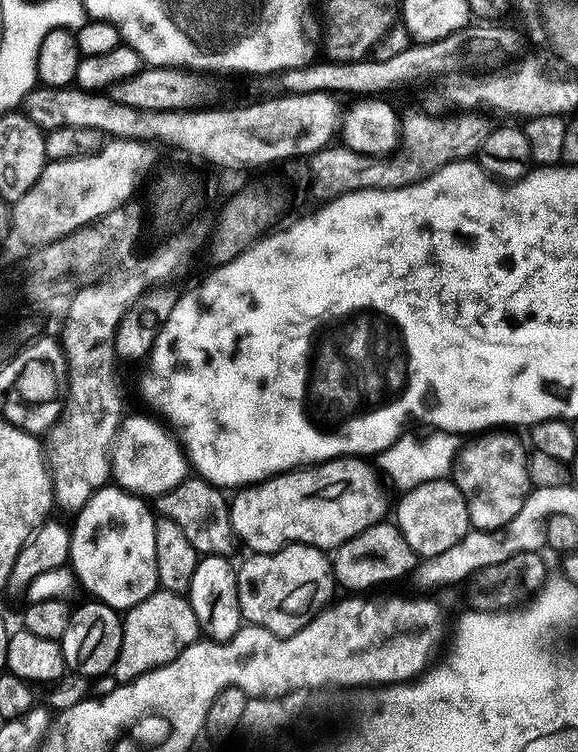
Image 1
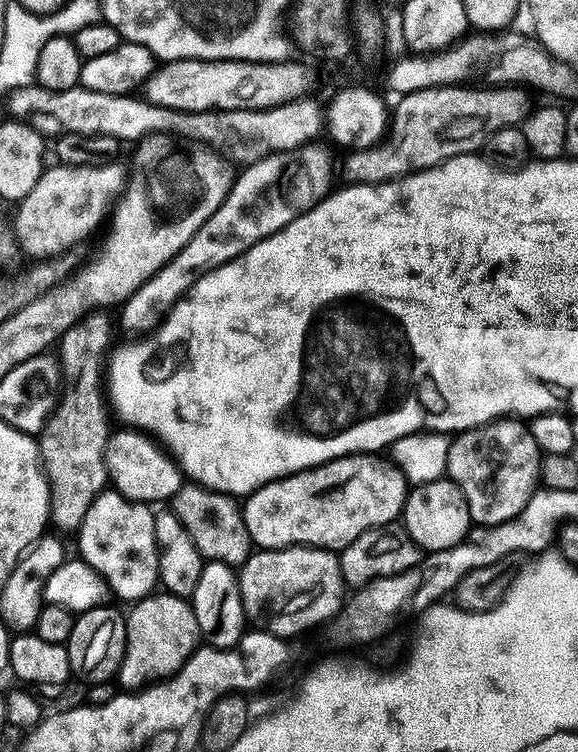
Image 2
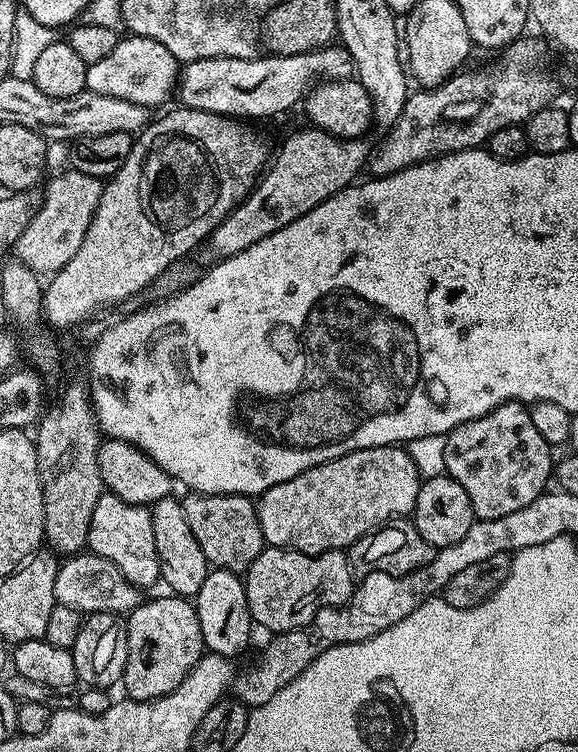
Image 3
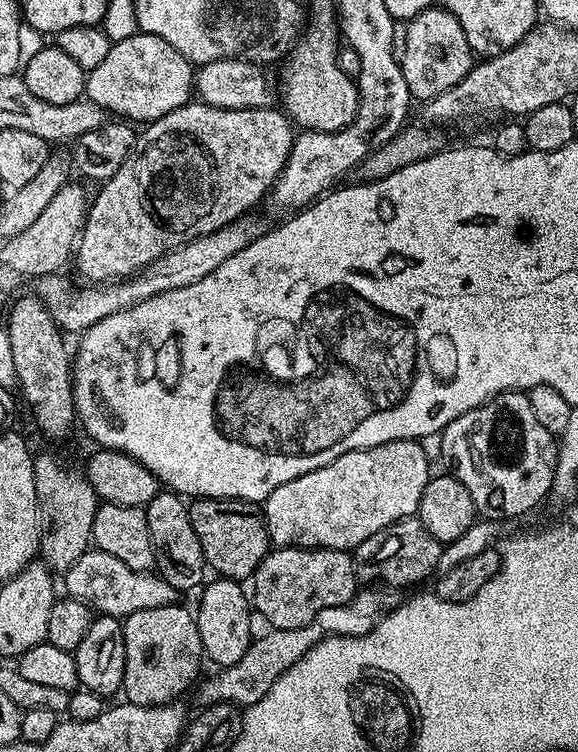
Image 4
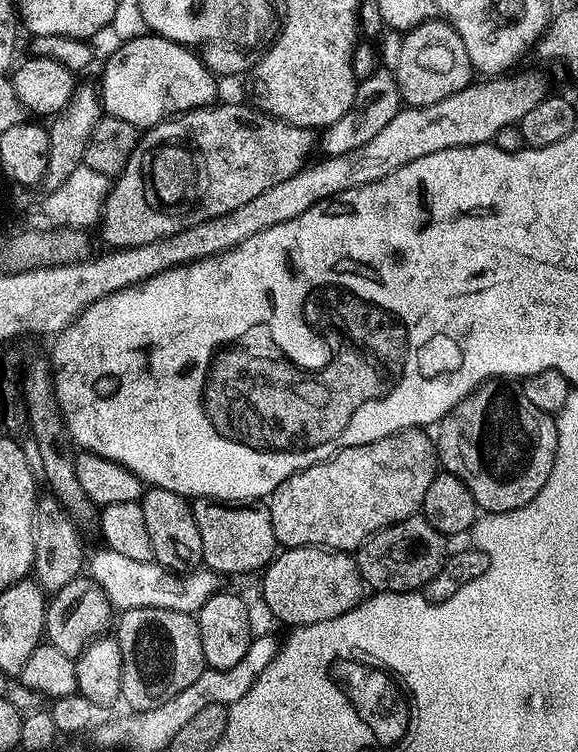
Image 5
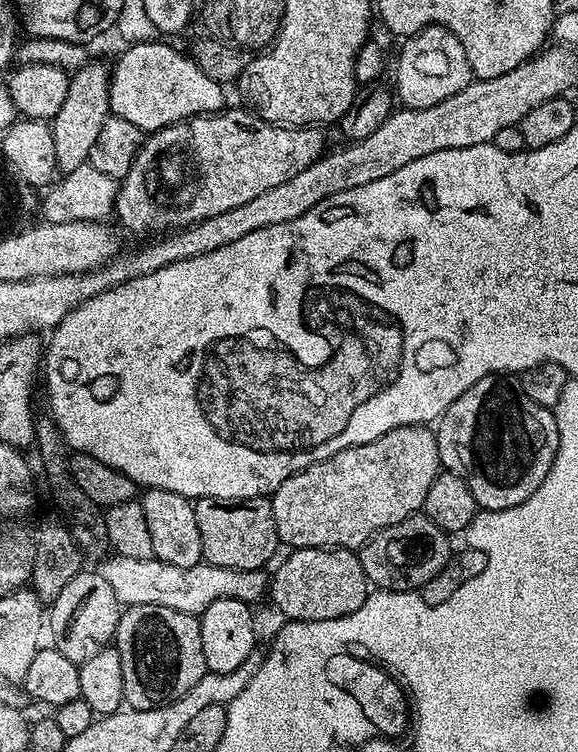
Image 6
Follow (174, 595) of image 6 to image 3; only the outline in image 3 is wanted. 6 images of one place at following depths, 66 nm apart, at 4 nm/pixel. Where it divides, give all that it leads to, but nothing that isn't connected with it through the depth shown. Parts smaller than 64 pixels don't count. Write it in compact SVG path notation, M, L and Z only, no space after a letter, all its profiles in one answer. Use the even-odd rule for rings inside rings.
M89 552L67 557L60 565L55 578L55 598L57 603L77 609L83 615L110 613L124 616L132 612L142 602L142 592L129 582L112 562Z

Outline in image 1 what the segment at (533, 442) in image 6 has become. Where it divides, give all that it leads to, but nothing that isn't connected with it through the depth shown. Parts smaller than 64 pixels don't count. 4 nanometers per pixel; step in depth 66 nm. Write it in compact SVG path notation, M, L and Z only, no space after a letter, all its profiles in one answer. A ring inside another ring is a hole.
M485 430L473 435L469 444L465 443L456 453L456 463L452 466L450 478L462 490L468 507L468 522L473 529L501 528L522 510L522 502L526 502L532 488L532 479L528 473L529 449L515 436L512 430Z

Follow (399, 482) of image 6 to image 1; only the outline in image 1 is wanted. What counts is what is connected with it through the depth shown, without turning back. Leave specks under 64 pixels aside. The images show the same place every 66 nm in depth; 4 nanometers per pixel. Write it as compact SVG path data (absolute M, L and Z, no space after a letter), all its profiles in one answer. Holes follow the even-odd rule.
M338 456L335 460L322 460L318 464L310 464L307 466L301 466L294 468L290 472L282 472L278 476L270 476L267 480L261 480L260 483L251 486L245 486L235 493L231 497L230 507L232 510L232 524L239 539L246 547L250 548L253 553L274 552L288 544L308 544L311 548L319 548L321 550L339 549L340 545L345 544L347 540L352 540L354 534L362 534L362 530L366 530L370 526L381 523L385 519L384 516L389 515L390 512L390 500L388 504L388 496L384 493L384 488L380 485L381 477L378 475L377 469L372 468L367 459L358 456Z

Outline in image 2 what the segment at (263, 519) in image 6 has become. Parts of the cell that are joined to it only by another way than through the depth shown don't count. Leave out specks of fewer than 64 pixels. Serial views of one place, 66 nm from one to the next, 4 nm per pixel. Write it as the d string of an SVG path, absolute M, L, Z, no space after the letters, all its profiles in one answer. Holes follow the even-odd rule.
M188 482L173 494L170 511L182 522L182 526L186 526L186 534L194 538L194 546L198 546L205 561L217 560L223 564L241 566L254 551L241 505L225 493L214 492L195 482Z

